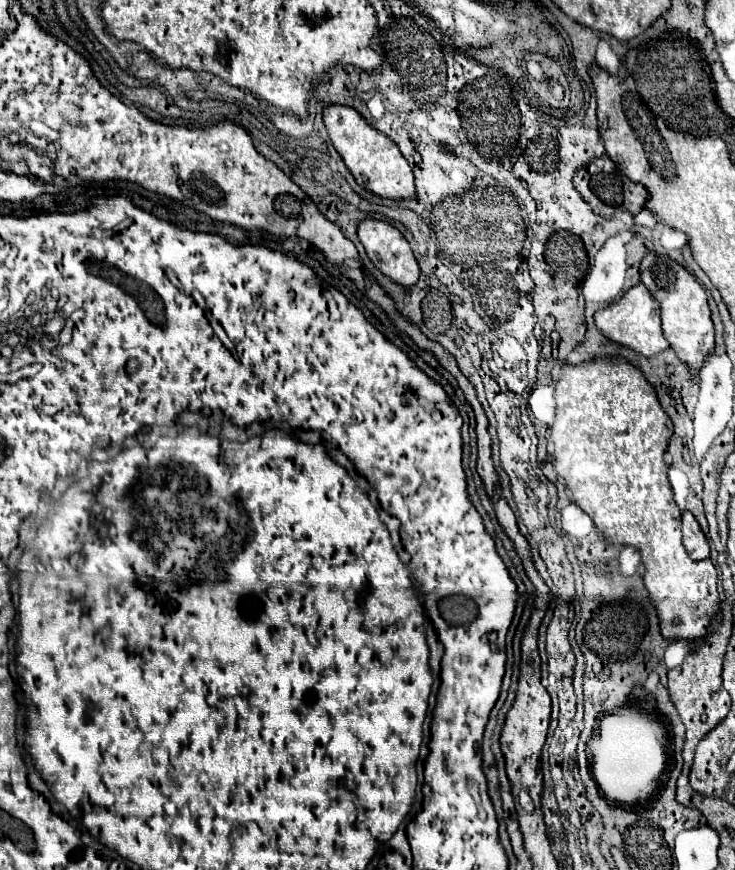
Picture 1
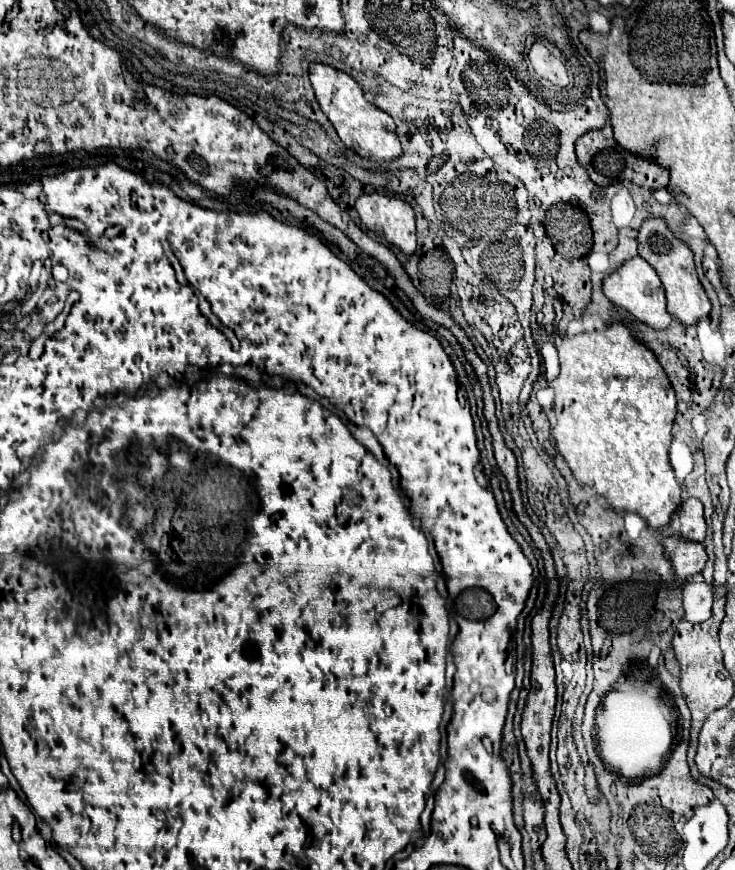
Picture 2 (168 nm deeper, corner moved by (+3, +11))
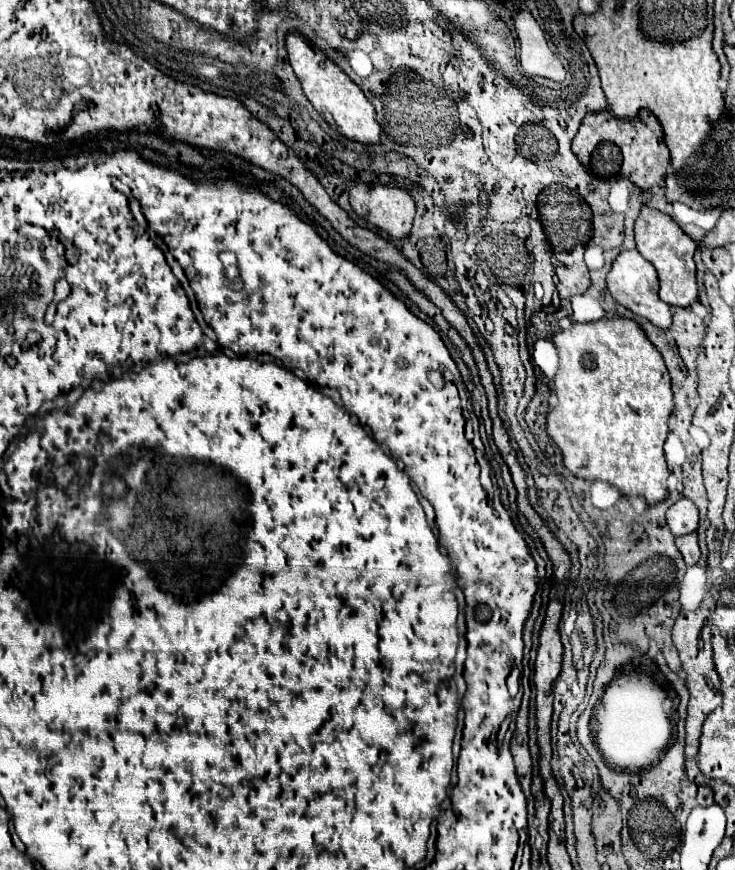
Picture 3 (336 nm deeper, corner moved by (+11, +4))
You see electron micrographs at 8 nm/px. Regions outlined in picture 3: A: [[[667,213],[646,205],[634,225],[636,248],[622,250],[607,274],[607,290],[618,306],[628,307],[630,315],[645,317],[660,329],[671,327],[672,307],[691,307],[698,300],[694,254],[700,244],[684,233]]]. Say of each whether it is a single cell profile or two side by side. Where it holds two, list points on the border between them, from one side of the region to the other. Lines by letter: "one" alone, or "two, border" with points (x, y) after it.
A: two, border (635, 249), (655, 269), (658, 279), (658, 295), (671, 307)

